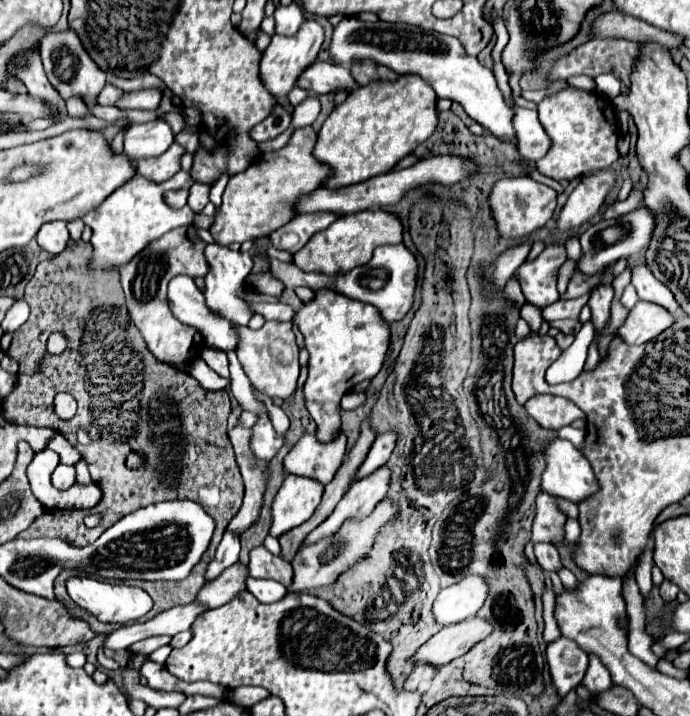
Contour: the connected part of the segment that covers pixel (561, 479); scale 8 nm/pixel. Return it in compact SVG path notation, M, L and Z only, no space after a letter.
M555 439L545 451L547 469L543 473L543 491L555 499L567 499L575 505L599 491L589 461L563 439Z

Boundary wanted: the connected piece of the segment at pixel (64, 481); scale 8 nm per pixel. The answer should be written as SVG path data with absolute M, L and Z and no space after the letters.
M59 465L53 471L53 485L57 489L69 489L75 483L75 467L71 465Z

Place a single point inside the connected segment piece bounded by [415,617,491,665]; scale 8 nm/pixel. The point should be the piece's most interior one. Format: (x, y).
(454, 640)

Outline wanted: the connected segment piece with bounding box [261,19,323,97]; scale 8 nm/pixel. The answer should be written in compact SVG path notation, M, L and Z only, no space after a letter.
M305 19L295 37L273 37L269 49L261 59L261 77L265 89L271 95L287 97L287 93L295 87L295 81L301 75L301 71L317 59L321 45L323 45L323 27L313 19Z

